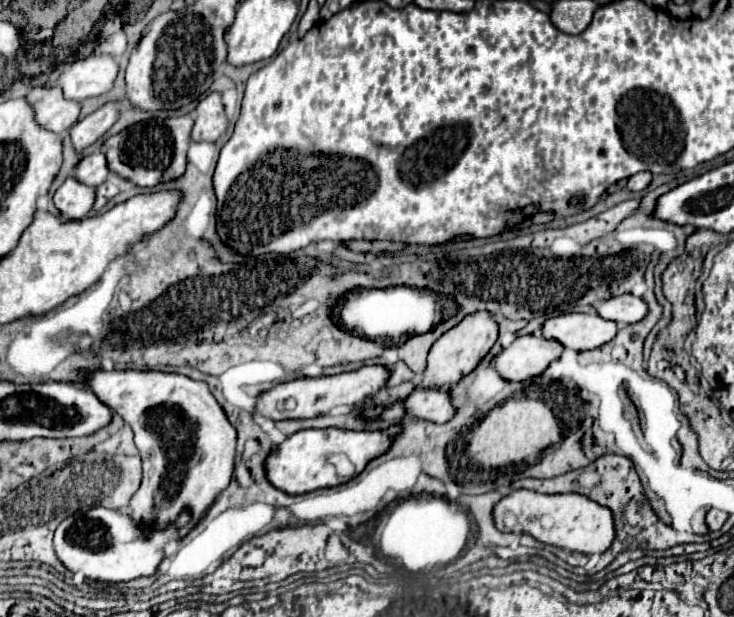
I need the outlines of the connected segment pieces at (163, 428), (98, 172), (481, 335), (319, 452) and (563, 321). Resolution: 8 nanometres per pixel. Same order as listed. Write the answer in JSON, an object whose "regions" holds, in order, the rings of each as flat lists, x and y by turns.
{"regions":[[[88,371,88,377,82,381,96,397,116,411,134,431,134,443,142,457,142,485,130,499,130,519,144,529,162,531,170,527,180,513,188,511,192,521,200,519,204,511,218,499,218,495,228,487,234,473,234,453,236,453,236,429,226,419,222,407,208,391,204,381,194,381,180,373,164,371]],[[92,153,82,157,76,167,74,167,74,175,80,183,90,185,90,187,98,187,106,181,108,177,108,169,106,169,106,157,104,153]],[[476,311,466,315,456,327,446,331,430,349,428,355,428,367,426,367,426,385,452,385,454,381,460,381,464,375,468,375,478,361,490,351,498,337,498,323,488,311]],[[398,425,390,427,388,431,342,431,342,429,304,429,296,431,294,435,288,435,280,445,274,445,270,455,264,461,266,479,280,491,290,495,304,495,316,489,324,487,336,487,340,483,346,483,348,479,338,477,330,465,326,465,328,451,340,451,348,453,348,459,356,467,356,473,362,473,366,463,378,455,382,455,390,443,392,437,400,431]],[[596,313,560,315,546,319,542,325,542,335,546,339,554,339,566,349,574,349,574,351,596,349,608,343,610,339,614,339,616,333,618,333,618,325,614,321,606,321,598,317]]]}

